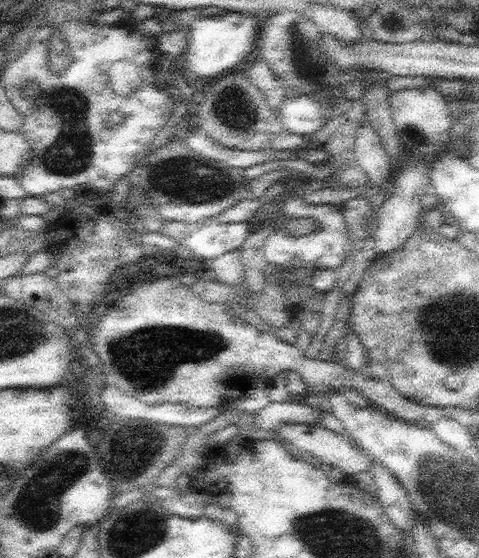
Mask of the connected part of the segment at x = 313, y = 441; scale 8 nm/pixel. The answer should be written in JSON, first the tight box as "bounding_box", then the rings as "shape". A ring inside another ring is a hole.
{"bounding_box":[275,424,373,476],"shape":[[[283,424],[275,434],[281,434],[285,442],[293,444],[297,450],[309,452],[311,456],[321,458],[323,468],[339,468],[345,476],[359,474],[359,472],[369,472],[373,468],[373,460],[359,448],[347,442],[347,438],[323,428],[321,424]]]}

